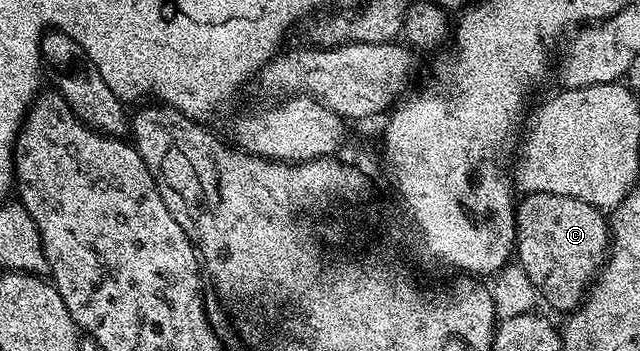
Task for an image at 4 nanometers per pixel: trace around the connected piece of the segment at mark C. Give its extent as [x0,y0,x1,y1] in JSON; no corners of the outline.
[515,192,611,314]

